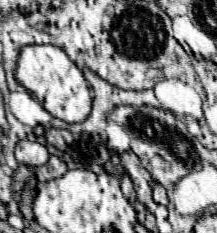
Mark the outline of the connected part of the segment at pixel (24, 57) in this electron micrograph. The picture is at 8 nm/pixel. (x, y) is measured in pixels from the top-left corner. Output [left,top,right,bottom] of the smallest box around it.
[17,45,91,123]

